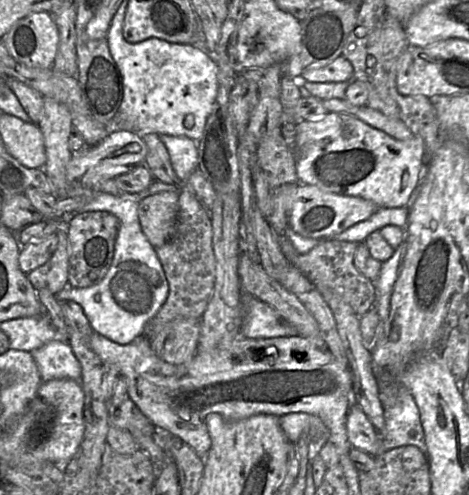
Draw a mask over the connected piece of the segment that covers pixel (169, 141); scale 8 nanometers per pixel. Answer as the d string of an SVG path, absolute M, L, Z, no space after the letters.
M159 135L165 145L171 165L178 178L178 185L185 185L191 173L197 168L197 141L187 137Z

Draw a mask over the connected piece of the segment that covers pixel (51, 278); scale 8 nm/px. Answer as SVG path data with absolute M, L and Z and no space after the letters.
M64 228L57 231L58 244L51 258L35 270L27 273L27 278L33 287L39 291L48 289L53 294L64 289L68 284L68 267L70 245Z

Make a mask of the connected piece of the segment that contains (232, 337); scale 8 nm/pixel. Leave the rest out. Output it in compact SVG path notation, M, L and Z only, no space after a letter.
M93 331L91 347L103 363L118 367L127 383L131 400L155 427L165 429L191 446L203 460L211 447L211 437L206 424L209 414L220 414L227 421L238 421L258 414L282 416L303 412L321 419L329 431L340 455L348 455L351 444L347 438L346 416L350 407L352 378L348 362L336 359L324 345L318 345L300 335L274 338L248 338L240 331L232 331L221 344L210 351L199 351L189 361L174 365L160 359L152 350L150 337L141 335L128 344L118 344Z

